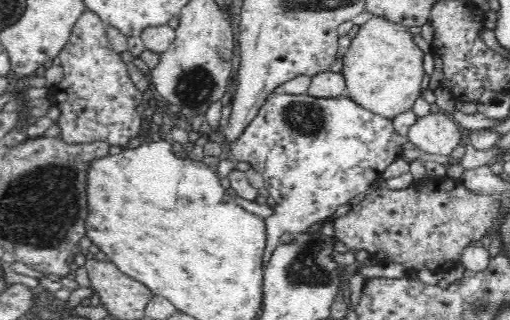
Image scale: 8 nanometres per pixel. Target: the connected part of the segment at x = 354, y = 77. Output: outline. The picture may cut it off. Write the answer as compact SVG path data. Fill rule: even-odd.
M373 16L359 27L358 33L345 49L341 79L345 96L352 103L384 119L392 119L412 109L420 95L424 53L414 42L408 28L386 21L383 17Z

